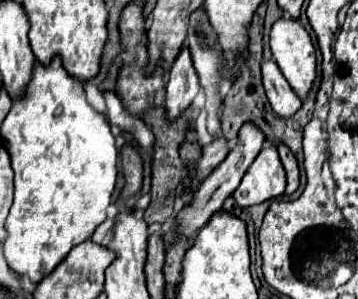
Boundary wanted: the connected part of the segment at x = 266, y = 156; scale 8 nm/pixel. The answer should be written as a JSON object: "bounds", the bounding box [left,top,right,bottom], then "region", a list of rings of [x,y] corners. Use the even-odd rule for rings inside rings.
{"bounds":[232,144,286,208],"region":[[[268,144],[260,150],[240,186],[232,194],[236,204],[242,208],[262,204],[266,200],[282,196],[286,190],[286,172],[278,158],[276,146]]]}

